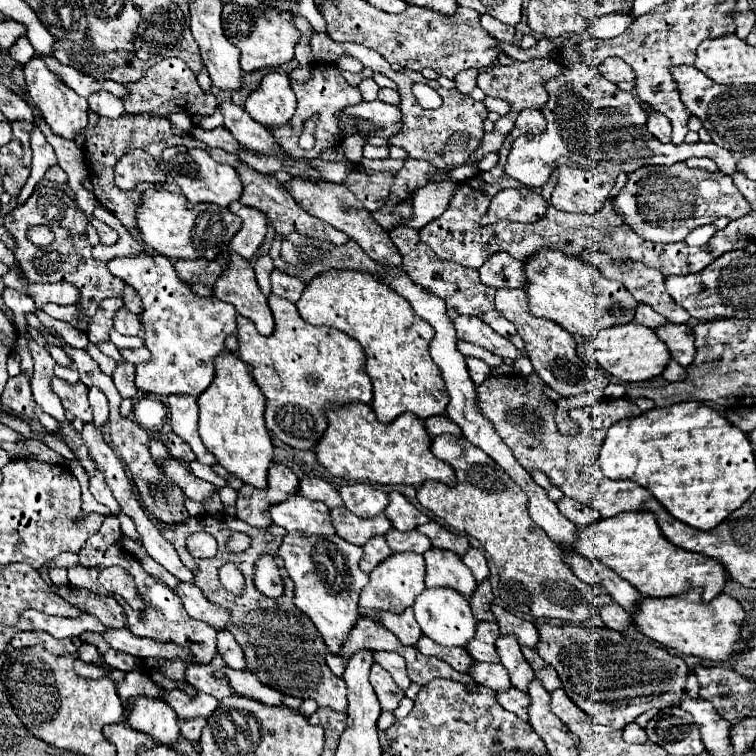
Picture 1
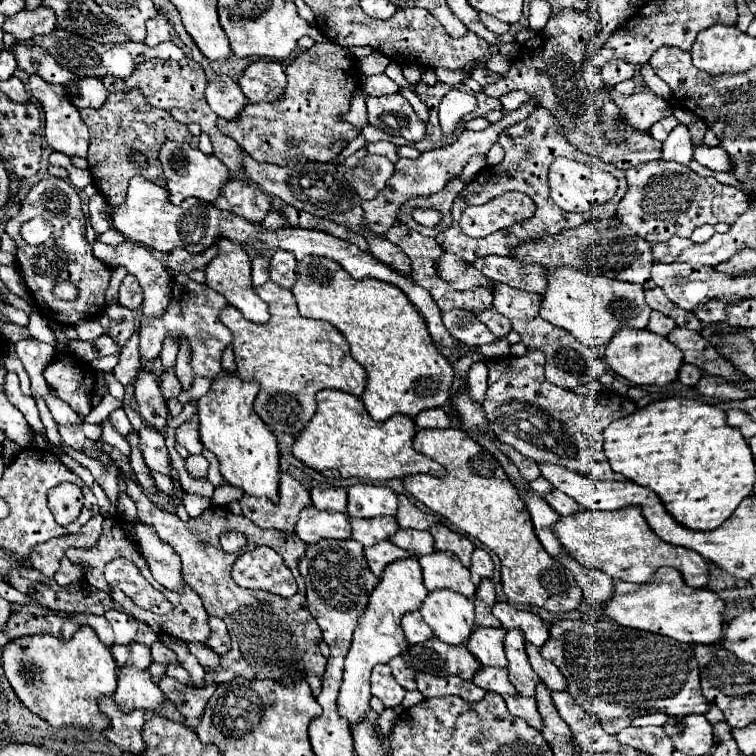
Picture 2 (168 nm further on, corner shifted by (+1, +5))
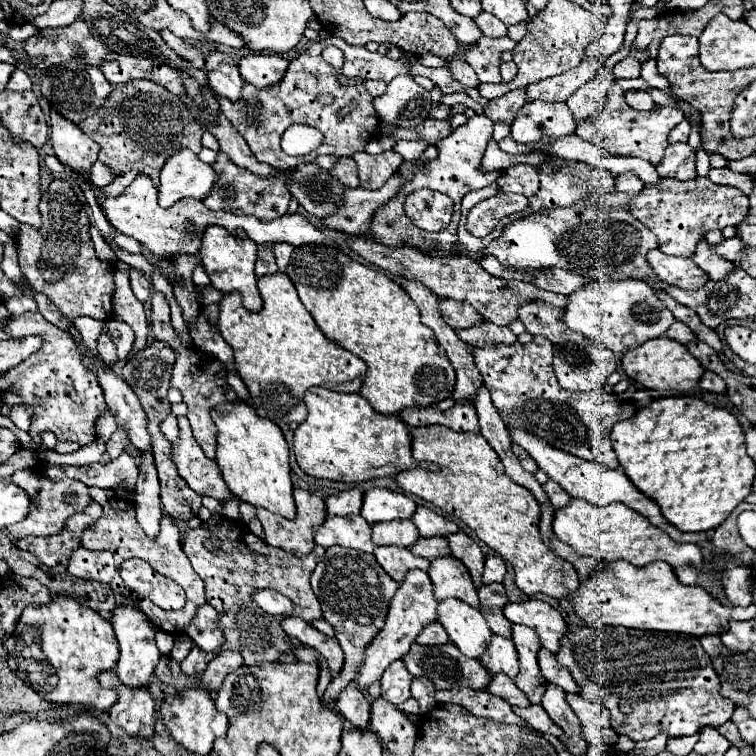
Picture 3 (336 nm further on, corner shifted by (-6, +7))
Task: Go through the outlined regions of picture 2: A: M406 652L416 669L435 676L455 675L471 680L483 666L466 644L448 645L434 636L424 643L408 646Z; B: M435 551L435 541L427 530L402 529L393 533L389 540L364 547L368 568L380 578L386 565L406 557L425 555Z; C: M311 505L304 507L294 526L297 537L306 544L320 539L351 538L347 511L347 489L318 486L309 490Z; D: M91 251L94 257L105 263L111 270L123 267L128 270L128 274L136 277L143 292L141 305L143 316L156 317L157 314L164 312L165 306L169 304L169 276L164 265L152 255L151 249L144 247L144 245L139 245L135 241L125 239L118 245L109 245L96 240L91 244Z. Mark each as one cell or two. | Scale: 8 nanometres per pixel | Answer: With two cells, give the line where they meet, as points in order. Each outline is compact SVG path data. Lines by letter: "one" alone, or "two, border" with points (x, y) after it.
A: one
B: two, border (388, 540), (400, 546), (411, 555)
C: two, border (311, 504), (320, 509), (345, 512)
D: one

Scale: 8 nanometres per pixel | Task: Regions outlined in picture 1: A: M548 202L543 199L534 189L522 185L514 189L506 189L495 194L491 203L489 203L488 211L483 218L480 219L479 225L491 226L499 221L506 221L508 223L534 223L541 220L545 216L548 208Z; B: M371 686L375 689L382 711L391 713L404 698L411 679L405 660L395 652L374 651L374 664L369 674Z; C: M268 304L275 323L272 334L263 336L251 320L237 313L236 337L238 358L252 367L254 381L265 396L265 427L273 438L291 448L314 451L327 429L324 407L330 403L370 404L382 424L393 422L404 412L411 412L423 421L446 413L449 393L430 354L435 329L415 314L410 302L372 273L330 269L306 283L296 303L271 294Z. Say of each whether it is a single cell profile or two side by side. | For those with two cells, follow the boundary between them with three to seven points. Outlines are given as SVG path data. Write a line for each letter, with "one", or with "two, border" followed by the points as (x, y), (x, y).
A: one
B: two, border (374, 663), (378, 663), (404, 690)
C: two, border (295, 303), (296, 311), (308, 323), (336, 327), (359, 344), (372, 386), (370, 403)

